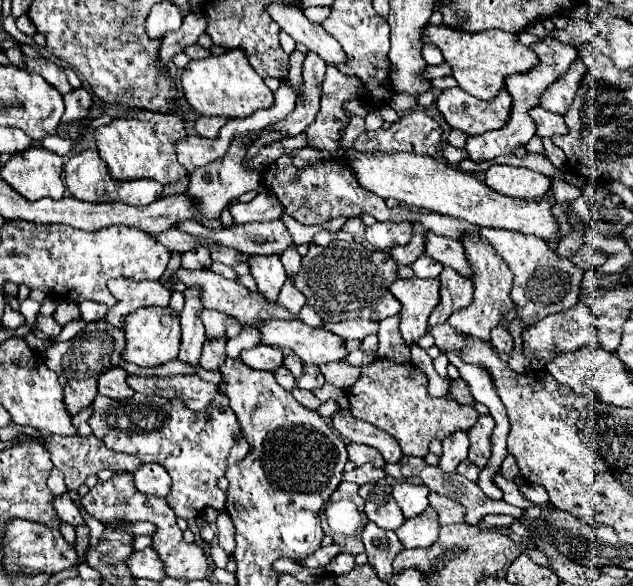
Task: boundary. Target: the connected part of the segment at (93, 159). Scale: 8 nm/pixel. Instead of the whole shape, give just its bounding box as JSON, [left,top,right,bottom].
[64,150,164,206]

